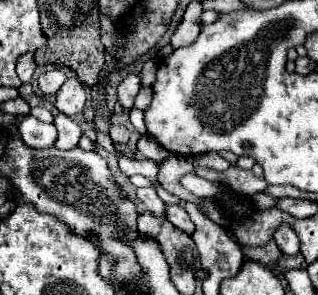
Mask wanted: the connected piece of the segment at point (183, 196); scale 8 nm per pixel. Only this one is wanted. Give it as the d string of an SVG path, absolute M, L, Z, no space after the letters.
M169 154L161 164L159 164L159 174L157 174L157 180L159 184L173 196L177 196L179 200L185 200L185 202L193 202L195 206L201 206L201 200L195 198L193 194L187 194L187 190L181 188L179 184L179 178L183 174L189 174L193 172L193 160L187 158L187 156L177 156L177 154Z

